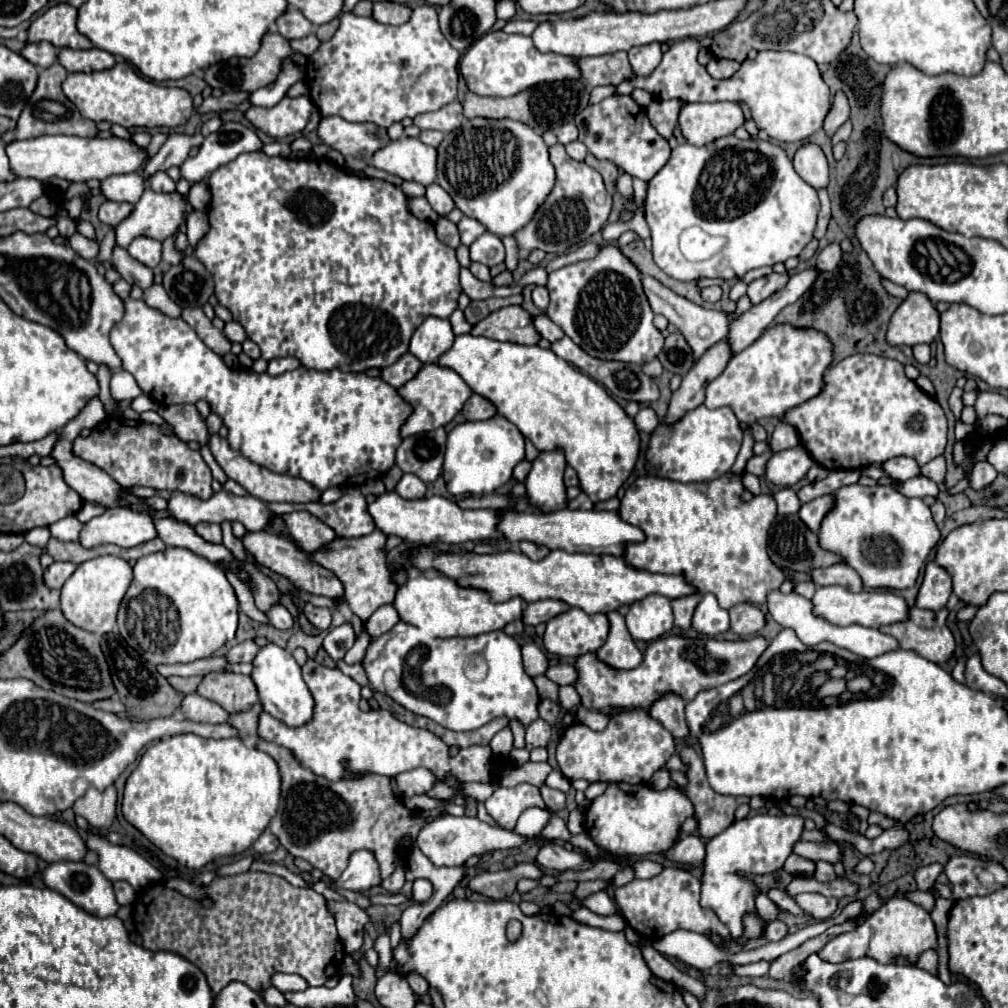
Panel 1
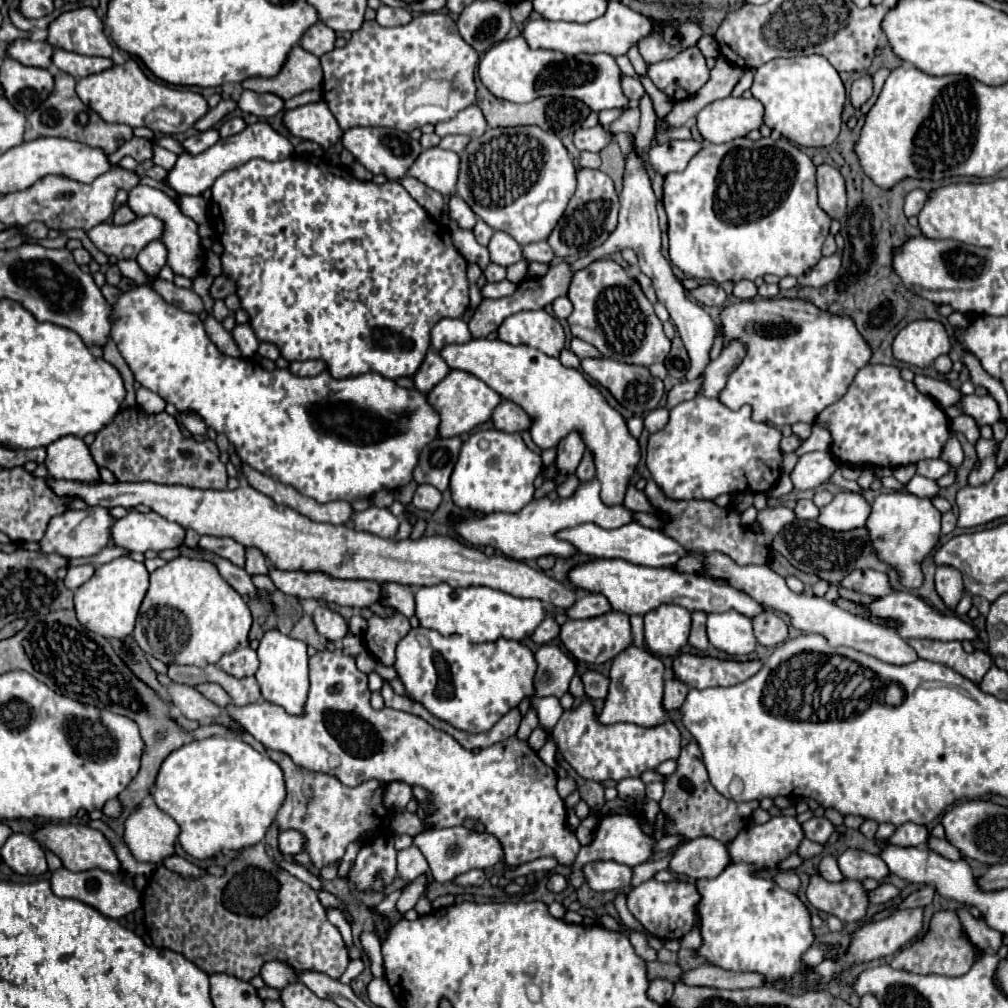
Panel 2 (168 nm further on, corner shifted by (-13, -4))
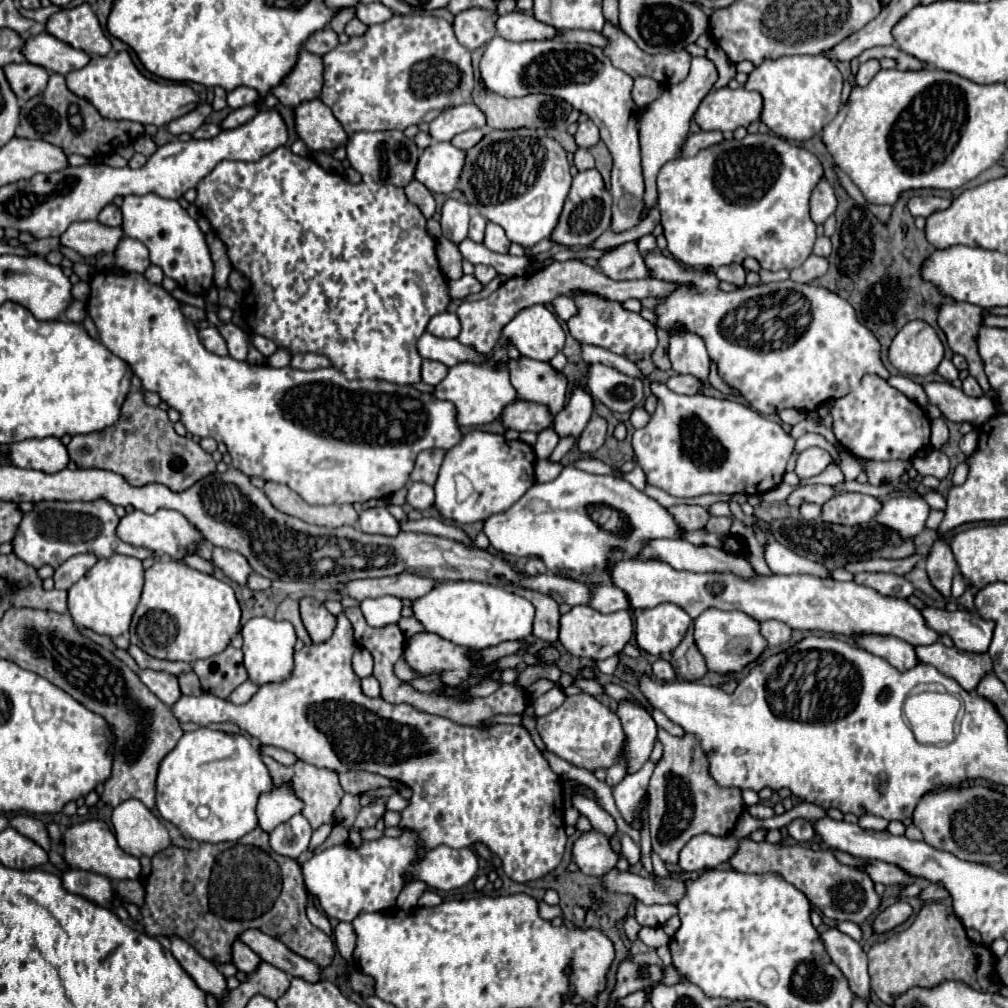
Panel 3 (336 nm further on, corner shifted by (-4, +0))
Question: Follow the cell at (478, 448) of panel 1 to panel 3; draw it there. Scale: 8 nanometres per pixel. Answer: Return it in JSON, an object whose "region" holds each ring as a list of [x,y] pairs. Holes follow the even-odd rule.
{"region":[[[471,430],[461,438],[457,446],[447,450],[439,478],[435,482],[435,506],[447,520],[459,524],[469,524],[477,520],[487,520],[491,514],[509,510],[533,484],[535,484],[535,452],[529,444],[521,440],[507,440],[503,434],[489,434],[481,430]],[[455,476],[465,476],[473,484],[473,492],[461,502],[457,498]]]}

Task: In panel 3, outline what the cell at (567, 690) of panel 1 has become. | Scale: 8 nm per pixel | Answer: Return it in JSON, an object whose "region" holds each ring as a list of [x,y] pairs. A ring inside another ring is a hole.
{"region":[[[657,660],[657,662],[653,664],[653,676],[659,678],[659,680],[663,680],[663,682],[673,682],[673,680],[675,680],[675,670],[671,668],[669,662]]]}

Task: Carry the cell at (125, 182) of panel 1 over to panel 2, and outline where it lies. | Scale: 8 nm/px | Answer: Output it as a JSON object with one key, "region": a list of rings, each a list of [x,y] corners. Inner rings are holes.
{"region":[[[138,184],[136,188],[132,188],[128,192],[128,206],[130,210],[142,218],[142,216],[156,216],[164,222],[164,232],[160,236],[162,244],[166,244],[166,250],[168,250],[168,258],[166,258],[166,264],[174,270],[174,274],[180,274],[180,276],[186,276],[190,280],[194,280],[196,276],[204,274],[204,264],[206,264],[206,252],[202,250],[202,244],[200,244],[200,234],[198,234],[198,224],[184,216],[180,206],[174,202],[174,198],[170,198],[166,192],[162,192],[160,188],[152,188],[152,186],[144,186],[144,184]]]}

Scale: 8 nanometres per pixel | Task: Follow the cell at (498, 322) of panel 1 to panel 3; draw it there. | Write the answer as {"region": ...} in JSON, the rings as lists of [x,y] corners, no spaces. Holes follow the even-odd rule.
{"region":[[[545,306],[519,310],[515,318],[503,326],[503,338],[513,342],[523,356],[543,362],[549,362],[565,344],[565,332],[559,320]]]}

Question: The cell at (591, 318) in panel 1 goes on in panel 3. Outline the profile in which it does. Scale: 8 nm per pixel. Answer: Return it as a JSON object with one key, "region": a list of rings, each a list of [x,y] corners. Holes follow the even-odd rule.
{"region":[[[575,290],[573,300],[577,306],[577,314],[573,314],[567,320],[567,328],[569,328],[569,334],[579,344],[601,346],[601,348],[611,350],[615,354],[623,354],[633,362],[639,362],[639,360],[651,356],[653,350],[657,348],[655,326],[651,322],[647,322],[639,312],[629,312],[627,308],[623,308],[621,302],[607,300],[595,292]]]}

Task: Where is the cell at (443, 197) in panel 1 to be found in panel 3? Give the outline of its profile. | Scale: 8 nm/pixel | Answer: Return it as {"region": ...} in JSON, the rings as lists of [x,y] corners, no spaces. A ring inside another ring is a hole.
{"region":[[[447,200],[441,210],[441,234],[451,242],[459,244],[467,238],[469,228],[469,206],[461,200]]]}

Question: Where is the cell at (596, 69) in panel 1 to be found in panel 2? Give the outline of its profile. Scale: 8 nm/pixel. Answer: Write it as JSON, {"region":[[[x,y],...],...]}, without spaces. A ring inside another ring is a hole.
{"region":[[[624,76],[624,80],[622,80],[622,88],[624,88],[624,94],[626,94],[628,98],[632,98],[632,100],[640,100],[640,98],[646,94],[644,86],[642,86],[640,80],[636,80],[636,78],[628,78],[628,76]]]}

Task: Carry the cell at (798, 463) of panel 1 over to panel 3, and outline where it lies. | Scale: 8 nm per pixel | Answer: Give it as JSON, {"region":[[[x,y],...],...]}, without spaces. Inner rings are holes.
{"region":[[[807,448],[799,454],[797,464],[795,464],[795,472],[799,478],[811,478],[811,476],[817,476],[819,472],[823,472],[831,462],[833,462],[833,458],[827,450]]]}

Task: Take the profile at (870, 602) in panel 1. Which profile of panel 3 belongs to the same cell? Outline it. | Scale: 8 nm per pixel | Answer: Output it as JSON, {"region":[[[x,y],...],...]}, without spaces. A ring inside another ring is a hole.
{"region":[[[927,606],[921,610],[921,616],[939,636],[951,636],[957,648],[965,652],[987,652],[993,636],[993,622],[981,620],[979,614],[971,614],[969,610],[949,612]]]}

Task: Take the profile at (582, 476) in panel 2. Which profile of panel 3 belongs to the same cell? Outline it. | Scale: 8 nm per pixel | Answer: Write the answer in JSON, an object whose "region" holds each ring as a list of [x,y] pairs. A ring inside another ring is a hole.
{"region":[[[593,416],[587,424],[587,428],[583,430],[583,434],[577,440],[577,448],[581,454],[593,454],[595,450],[599,450],[605,442],[605,430],[607,430],[607,422],[599,416]]]}

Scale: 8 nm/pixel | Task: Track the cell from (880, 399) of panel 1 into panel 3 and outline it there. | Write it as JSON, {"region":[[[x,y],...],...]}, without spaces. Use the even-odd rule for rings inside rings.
{"region":[[[865,374],[861,384],[847,396],[831,400],[833,432],[853,456],[869,460],[911,460],[929,444],[929,418],[903,392],[877,374]]]}

